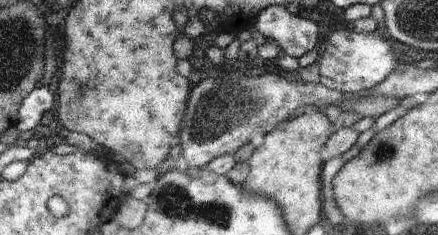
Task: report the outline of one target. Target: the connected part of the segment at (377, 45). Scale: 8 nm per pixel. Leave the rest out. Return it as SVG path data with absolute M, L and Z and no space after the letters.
M335 29L318 58L320 84L341 93L361 95L376 88L397 67L397 59L387 39L377 32L361 33L351 29Z

